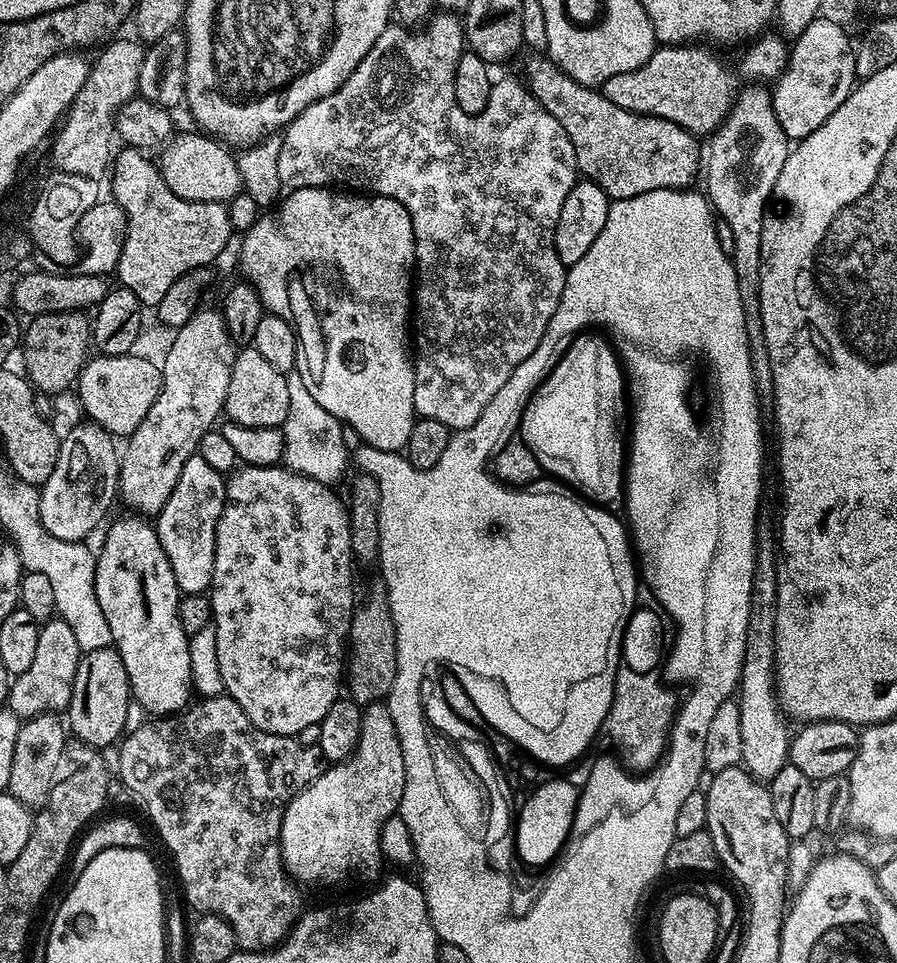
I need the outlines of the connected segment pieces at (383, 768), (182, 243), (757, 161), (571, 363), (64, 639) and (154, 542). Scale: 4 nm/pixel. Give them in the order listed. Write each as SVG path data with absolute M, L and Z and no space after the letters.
M384 702L367 705L362 712L358 746L351 756L325 767L320 776L301 788L286 806L280 831L280 849L288 875L304 886L344 884L347 880L379 881L386 867L380 849L380 831L391 816L399 813L405 786L406 762L402 758L402 742L398 742L398 730L394 726L394 718L390 718L388 705Z
M127 146L121 149L110 164L111 199L124 211L128 225L114 276L137 296L141 305L155 306L178 278L218 259L228 239L234 236L234 229L225 205L178 198L166 186L159 167L153 161L151 164L141 149Z
M764 86L748 87L752 88L739 89L728 116L721 122L720 127L711 133L707 141L708 148L706 144L706 195L715 215L725 220L734 235L734 250L730 254L738 279L738 294L743 312L752 312L752 308L761 310L761 240L764 213L772 199L774 182L778 182L778 174L782 174L782 166L786 166L790 151L789 138L782 126L778 126L778 118L774 114L771 91Z
M568 338L555 363L524 400L510 436L520 436L536 456L538 474L554 476L566 486L580 486L586 494L616 506L630 496L636 414L634 386L620 386L606 344L596 338Z
M53 618L43 621L40 624L34 658L30 661L29 668L11 681L6 707L21 718L41 716L47 712L63 713L74 690L74 674L78 670L81 655L78 642L74 639L74 630L70 630L70 626L66 626L64 620Z
M139 514L124 515L128 516L107 525L109 528L104 536L104 545L98 548L94 594L110 626L112 644L122 658L122 666L126 666L128 684L132 688L132 700L140 703L146 711L152 712L148 714L153 717L163 718L187 709L190 704L188 695L193 695L194 692L188 645L190 637L182 630L182 622L178 618L182 593L174 582L174 570L170 570L166 550L162 550L162 542L158 538L153 521Z

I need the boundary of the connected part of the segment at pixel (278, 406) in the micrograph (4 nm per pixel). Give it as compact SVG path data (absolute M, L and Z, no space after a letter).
M241 347L234 358L230 374L230 390L226 390L223 415L238 426L280 428L286 422L286 414L290 410L287 381L287 375L274 370L274 366L270 366L270 362L266 362L266 358L262 358L262 354L258 354L256 348Z

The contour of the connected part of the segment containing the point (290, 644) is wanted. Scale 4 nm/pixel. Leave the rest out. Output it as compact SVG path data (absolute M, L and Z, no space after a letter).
M253 464L240 466L226 480L226 502L224 503L224 509L218 518L218 526L216 527L214 574L212 575L212 587L210 589L210 599L212 601L211 624L216 627L216 637L218 638L218 670L222 670L224 692L230 698L234 698L234 702L238 702L238 706L242 706L242 710L246 710L246 718L250 718L250 722L254 722L254 726L258 726L258 730L266 730L266 734L282 734L283 736L297 737L299 732L305 729L306 726L320 724L322 718L326 718L326 710L330 710L330 706L334 706L334 702L341 699L342 696L342 677L346 672L346 645L348 644L348 631L352 625L352 614L354 611L354 603L352 604L352 564L354 565L354 557L352 554L350 526L348 525L348 510L345 501L341 497L339 500L332 492L335 491L329 485L318 482L309 476L291 472L290 469L283 466L273 466L271 468L254 466Z

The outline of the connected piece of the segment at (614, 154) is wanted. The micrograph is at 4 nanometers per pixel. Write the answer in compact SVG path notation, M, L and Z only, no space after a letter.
M540 54L529 55L524 64L523 79L534 98L542 104L554 118L558 118L558 126L566 130L566 138L570 138L570 146L574 146L576 171L585 180L592 180L608 195L609 201L622 198L634 198L638 194L646 194L650 190L663 188L688 188L695 178L696 171L702 168L702 148L697 137L670 122L657 116L643 116L630 110L622 110L604 96L603 91L587 84L580 84L565 72L559 71L551 60Z

